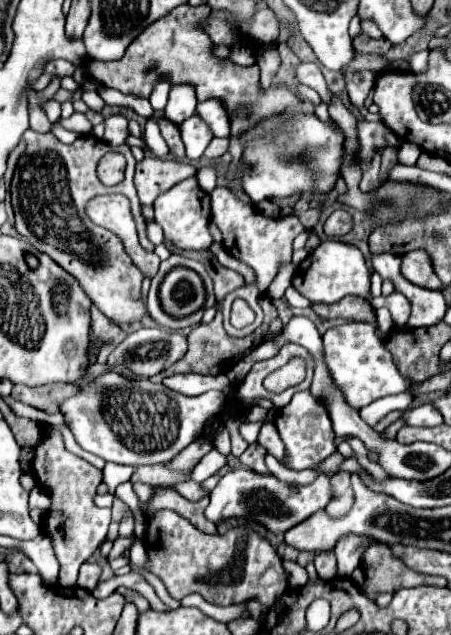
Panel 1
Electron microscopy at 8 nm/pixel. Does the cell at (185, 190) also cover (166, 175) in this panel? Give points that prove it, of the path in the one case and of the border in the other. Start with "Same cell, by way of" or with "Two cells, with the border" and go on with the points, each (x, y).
Two cells, with the border (153, 206), (156, 199), (162, 193), (168, 191), (168, 189), (174, 187), (176, 183), (195, 177)

